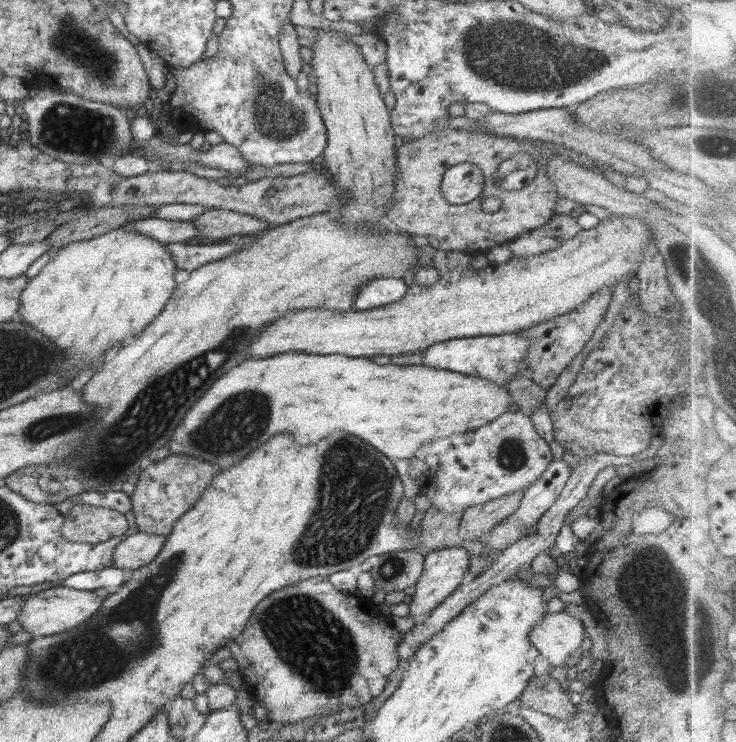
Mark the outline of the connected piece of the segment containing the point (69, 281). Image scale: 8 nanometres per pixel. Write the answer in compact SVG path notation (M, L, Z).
M124 226L114 228L114 230L94 237L90 240L81 242L72 242L62 249L56 250L49 260L48 264L44 266L42 272L27 282L27 286L20 296L20 309L19 313L12 318L12 322L25 322L30 328L37 330L40 334L48 336L52 340L53 344L57 346L57 349L62 352L63 356L70 356L62 362L60 370L66 375L72 373L72 369L82 369L85 362L92 362L93 360L99 360L103 354L105 355L111 348L119 348L123 342L128 338L136 338L139 334L143 333L143 330L164 310L164 306L169 302L172 297L173 290L177 287L176 281L174 281L174 274L176 264L172 261L172 255L170 251L166 249L166 245L157 242L156 240L140 235L136 231L128 231L128 228Z

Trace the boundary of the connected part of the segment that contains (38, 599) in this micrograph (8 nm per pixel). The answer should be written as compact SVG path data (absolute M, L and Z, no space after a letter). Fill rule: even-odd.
M55 586L28 595L23 600L23 605L16 622L24 630L30 632L32 637L42 637L58 634L60 631L72 630L76 625L83 623L88 617L100 608L101 600L94 591L74 590L67 586Z

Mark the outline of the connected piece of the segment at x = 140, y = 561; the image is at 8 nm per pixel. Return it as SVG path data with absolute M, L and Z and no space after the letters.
M138 531L116 545L112 553L113 566L130 571L145 567L160 554L165 542L165 536Z

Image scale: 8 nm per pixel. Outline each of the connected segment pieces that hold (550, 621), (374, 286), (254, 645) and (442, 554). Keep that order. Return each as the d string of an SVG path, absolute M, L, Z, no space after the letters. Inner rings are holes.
M546 613L545 617L529 632L529 641L558 669L570 654L581 647L584 625L580 619L566 613Z
M376 278L363 282L353 302L353 311L376 309L402 300L408 290L402 278Z
M316 576L276 590L268 600L264 598L242 634L232 638L226 647L238 662L238 672L245 682L254 684L259 705L267 710L268 721L296 724L306 718L336 714L344 707L366 704L385 689L390 673L401 666L396 649L403 637L389 619L371 600L337 590L328 576Z
M463 547L442 548L424 553L424 570L414 585L415 592L409 604L410 616L414 619L424 618L442 601L464 583L465 574L470 566L470 553Z

